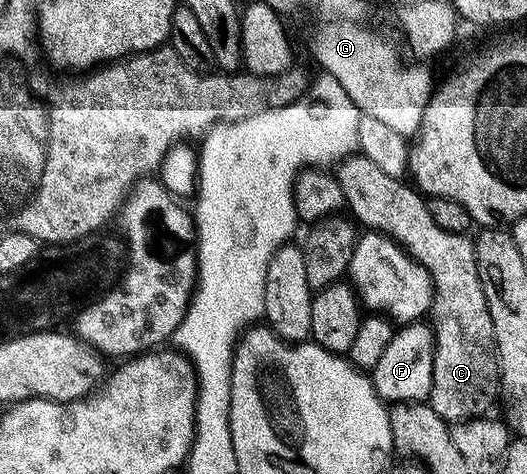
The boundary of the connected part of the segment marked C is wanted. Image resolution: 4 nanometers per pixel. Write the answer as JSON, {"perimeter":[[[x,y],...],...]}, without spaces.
{"perimeter":[[[352,154],[339,161],[333,175],[341,186],[350,215],[360,225],[363,223],[364,229],[390,236],[431,275],[435,288],[429,313],[431,331],[435,334],[431,409],[448,422],[474,420],[490,413],[487,411],[495,395],[498,397],[501,392],[499,358],[495,354],[493,318],[489,318],[481,290],[472,237],[441,230],[441,226],[433,222],[433,214],[429,214],[427,200],[410,183],[385,174],[381,166],[369,162],[362,154]]]}

